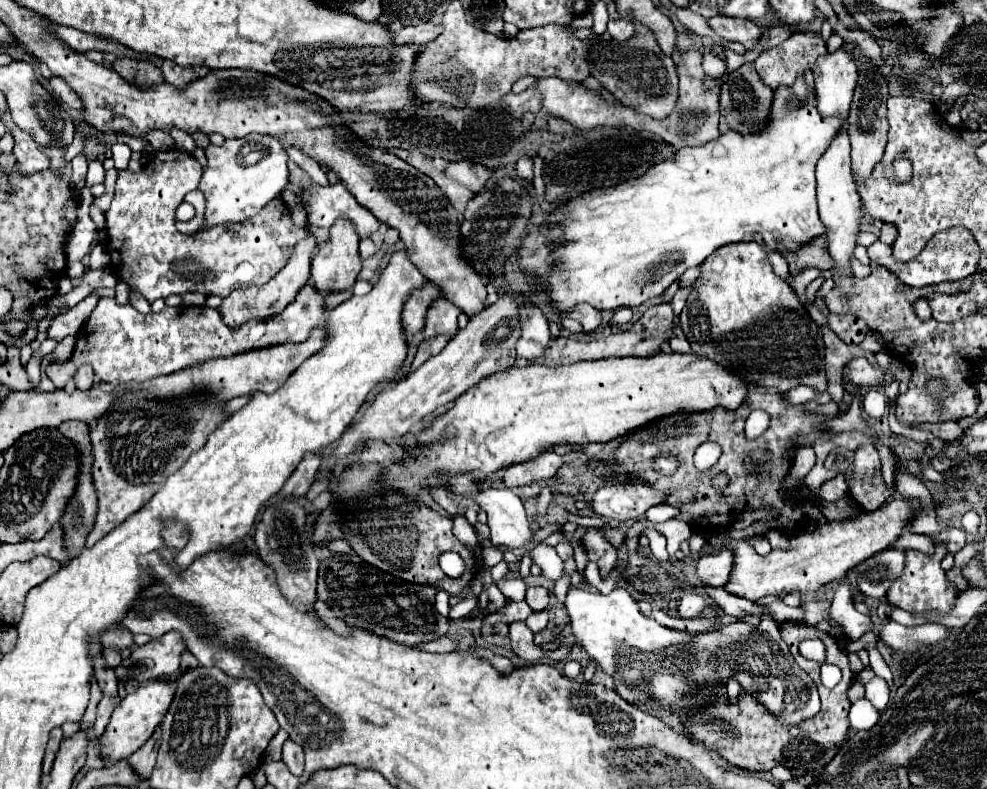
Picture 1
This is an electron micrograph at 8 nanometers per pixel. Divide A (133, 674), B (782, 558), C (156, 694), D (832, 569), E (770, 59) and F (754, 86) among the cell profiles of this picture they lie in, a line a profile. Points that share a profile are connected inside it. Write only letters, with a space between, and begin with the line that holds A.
A
B D
C
E
F

